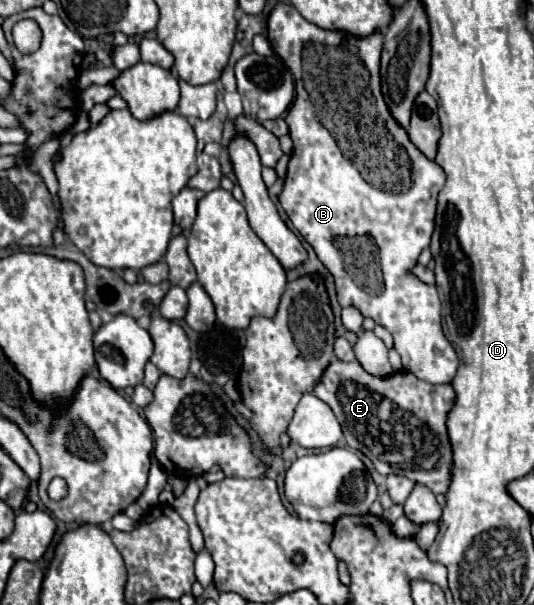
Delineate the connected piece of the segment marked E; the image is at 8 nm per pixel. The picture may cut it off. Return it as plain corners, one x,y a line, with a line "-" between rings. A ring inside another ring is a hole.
334,358
322,376
322,382
314,388
314,394
334,410
348,446
360,450
366,458
370,458
372,464
376,466
376,472
384,476
400,474
416,484
424,484
434,494
446,494
450,484
450,466
452,466
450,442
446,434
446,414
454,404
454,390
450,384
434,386
404,370
384,378
370,376
360,366
360,362
356,360
342,362

